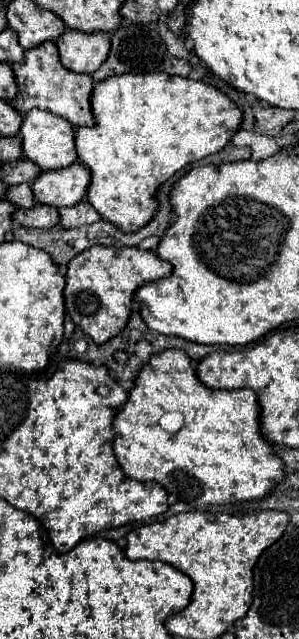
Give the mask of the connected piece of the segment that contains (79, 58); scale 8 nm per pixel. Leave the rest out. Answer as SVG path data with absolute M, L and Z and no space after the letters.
M71 30L57 38L61 64L73 72L91 74L107 58L111 40L105 32L81 32Z

